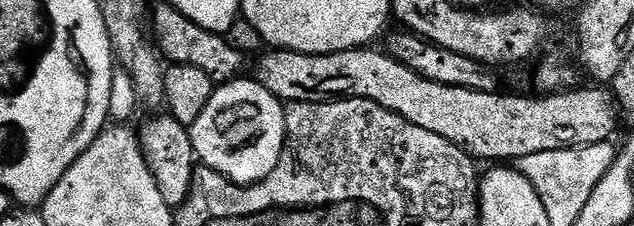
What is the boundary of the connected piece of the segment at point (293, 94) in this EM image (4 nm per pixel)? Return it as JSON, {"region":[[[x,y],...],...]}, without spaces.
{"region":[[[378,47],[345,49],[335,53],[301,53],[291,49],[271,48],[257,58],[259,61],[254,65],[252,77],[283,103],[320,103],[348,97],[375,101],[380,103],[380,107],[408,119],[408,123],[416,123],[416,127],[424,127],[424,131],[432,131],[440,135],[440,139],[448,139],[448,143],[460,147],[469,157],[479,162],[517,163],[524,155],[540,155],[540,151],[592,147],[596,143],[610,141],[618,129],[618,102],[615,101],[613,92],[606,87],[575,87],[549,95],[537,95],[538,97],[513,97],[505,91],[485,93],[464,87],[448,87],[444,83],[432,83],[424,79],[416,71],[404,67],[404,63],[392,59],[381,48],[374,48]]]}

